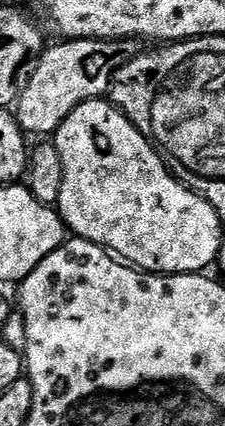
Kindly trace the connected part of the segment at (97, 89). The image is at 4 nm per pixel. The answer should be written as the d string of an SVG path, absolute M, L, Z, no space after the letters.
M68 40L49 48L37 57L34 73L32 68L25 77L16 101L18 124L31 137L38 136L34 138L46 138L57 132L77 104L105 97L114 72L140 52L137 40Z

